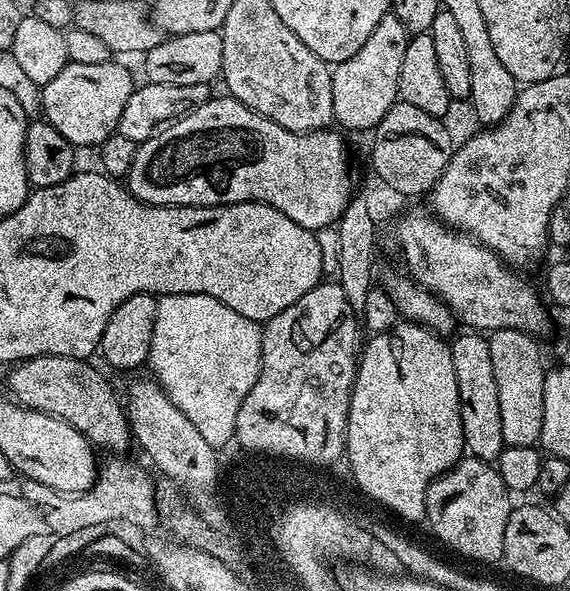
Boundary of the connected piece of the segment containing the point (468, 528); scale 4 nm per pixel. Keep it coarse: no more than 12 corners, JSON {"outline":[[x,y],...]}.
{"outline":[[462,457],[428,485],[426,523],[476,563],[504,558],[513,496]]}

